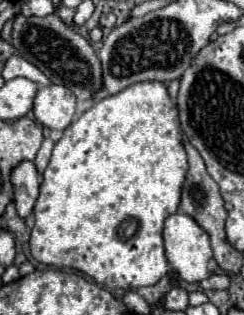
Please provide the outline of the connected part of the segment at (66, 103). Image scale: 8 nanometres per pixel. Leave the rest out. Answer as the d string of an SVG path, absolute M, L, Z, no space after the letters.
M63 85L41 87L33 103L33 113L43 127L63 131L75 117L75 95Z

